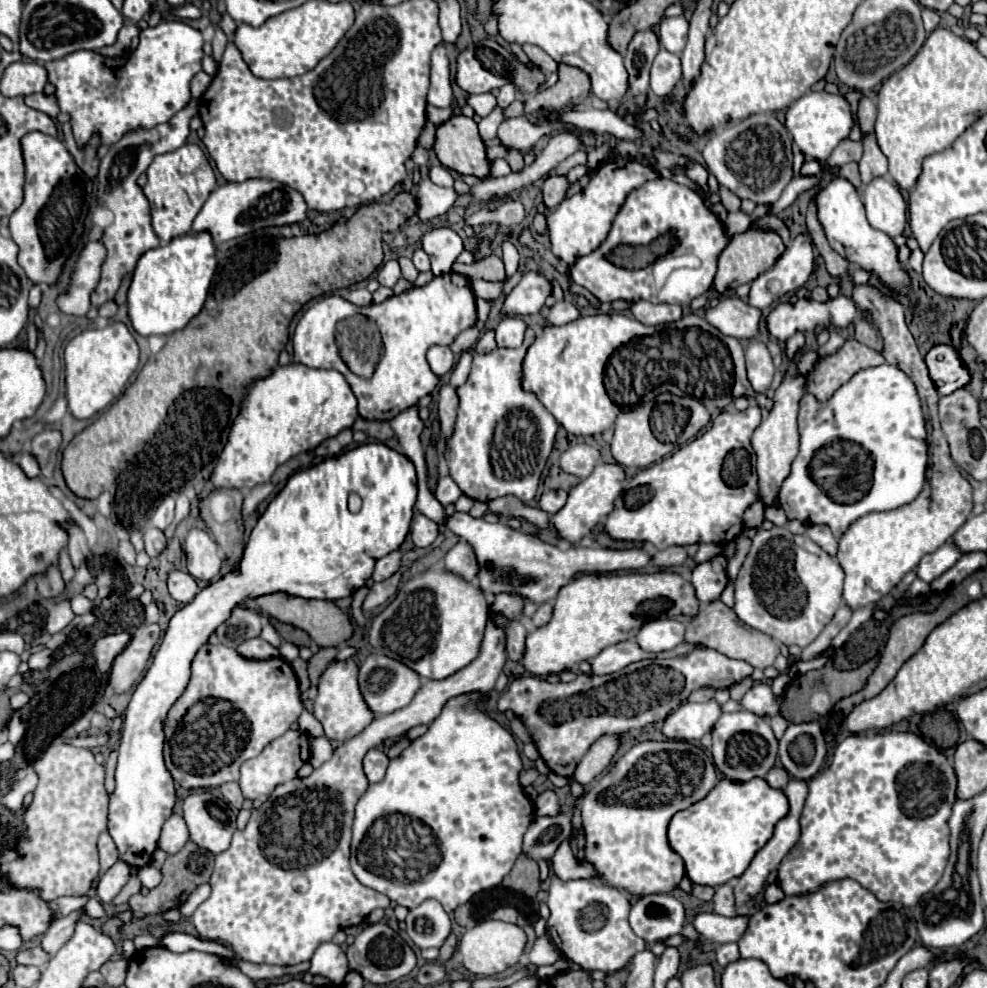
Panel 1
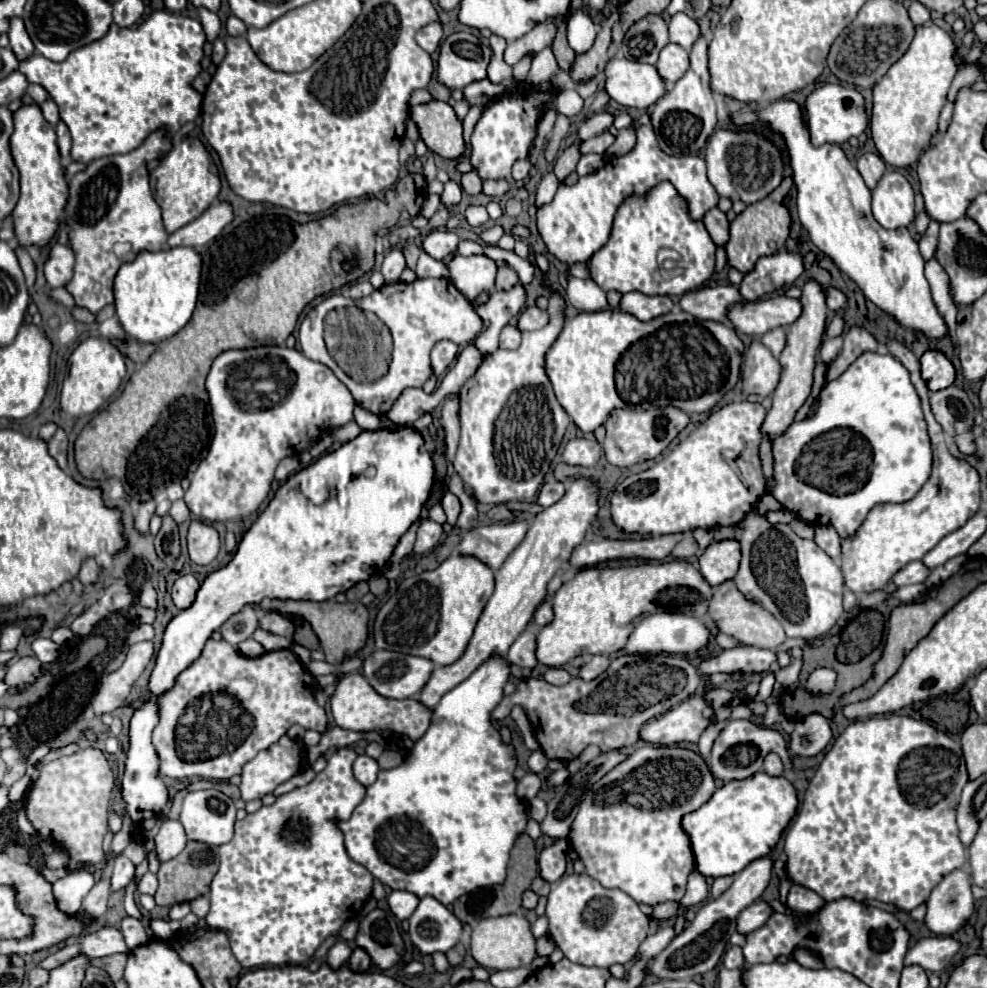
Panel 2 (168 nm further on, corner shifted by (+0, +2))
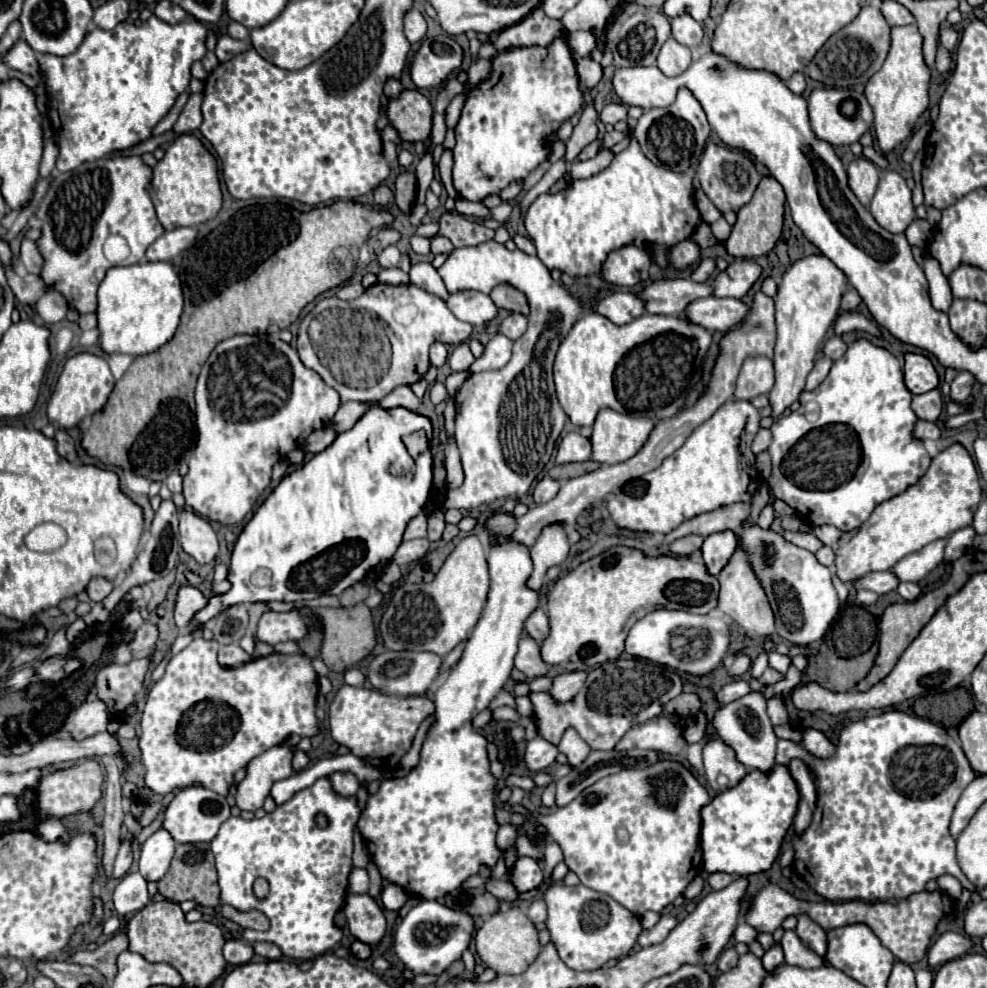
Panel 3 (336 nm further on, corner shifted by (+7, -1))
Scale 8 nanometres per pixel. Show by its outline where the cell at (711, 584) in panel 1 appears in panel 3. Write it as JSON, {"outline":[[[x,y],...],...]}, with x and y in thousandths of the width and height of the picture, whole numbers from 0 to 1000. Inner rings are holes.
{"outline":[[[733,536],[716,543],[710,553],[710,559],[718,581],[726,583],[733,577],[733,573],[739,569],[745,555],[747,555],[747,543],[741,536]]]}

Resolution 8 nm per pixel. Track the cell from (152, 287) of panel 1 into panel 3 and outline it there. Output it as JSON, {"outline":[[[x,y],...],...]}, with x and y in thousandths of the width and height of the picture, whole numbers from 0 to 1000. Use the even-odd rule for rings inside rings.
{"outline":[[[143,265],[127,271],[112,271],[98,296],[98,332],[102,352],[108,358],[153,358],[175,342],[183,316],[183,285],[171,265]]]}

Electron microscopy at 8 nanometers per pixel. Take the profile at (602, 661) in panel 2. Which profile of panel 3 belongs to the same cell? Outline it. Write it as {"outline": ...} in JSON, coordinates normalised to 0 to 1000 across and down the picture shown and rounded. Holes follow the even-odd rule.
{"outline":[[[570,680],[570,682],[562,684],[560,694],[556,698],[558,706],[566,713],[572,713],[572,711],[581,709],[585,704],[585,700],[589,698],[593,686],[595,686],[593,680]]]}

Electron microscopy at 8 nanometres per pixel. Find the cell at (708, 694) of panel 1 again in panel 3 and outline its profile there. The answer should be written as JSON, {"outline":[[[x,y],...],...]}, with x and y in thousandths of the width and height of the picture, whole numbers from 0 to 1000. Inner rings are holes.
{"outline":[[[755,662],[747,664],[743,672],[740,674],[740,683],[745,685],[754,682],[760,677],[761,670],[759,664]]]}

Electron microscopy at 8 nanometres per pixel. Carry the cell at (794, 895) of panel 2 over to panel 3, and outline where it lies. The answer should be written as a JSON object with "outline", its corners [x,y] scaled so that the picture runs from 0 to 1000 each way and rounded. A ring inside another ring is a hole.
{"outline":[[[816,925],[807,929],[807,947],[812,949],[812,953],[816,955],[816,960],[824,962],[826,966],[830,966],[832,970],[838,966],[838,945],[832,937],[828,937],[826,933],[822,933]]]}

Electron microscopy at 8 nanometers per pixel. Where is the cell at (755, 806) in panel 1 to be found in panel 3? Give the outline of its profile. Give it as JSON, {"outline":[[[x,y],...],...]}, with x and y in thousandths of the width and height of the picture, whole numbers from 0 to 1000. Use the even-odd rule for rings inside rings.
{"outline":[[[787,773],[781,781],[761,779],[745,798],[726,804],[710,822],[712,879],[718,885],[728,881],[749,887],[779,881],[789,866],[807,814],[810,800],[797,775]]]}

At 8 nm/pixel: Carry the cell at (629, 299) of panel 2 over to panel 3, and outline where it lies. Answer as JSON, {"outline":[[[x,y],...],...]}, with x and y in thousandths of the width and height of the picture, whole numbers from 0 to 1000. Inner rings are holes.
{"outline":[[[621,296],[619,300],[613,300],[605,308],[605,318],[617,322],[621,328],[637,328],[645,320],[653,316],[651,304],[645,302],[641,296]]]}

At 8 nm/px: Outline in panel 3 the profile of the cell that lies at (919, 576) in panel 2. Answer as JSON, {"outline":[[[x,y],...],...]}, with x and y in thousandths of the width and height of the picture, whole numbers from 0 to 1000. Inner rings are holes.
{"outline":[[[897,577],[897,579],[880,579],[880,581],[872,583],[872,585],[868,585],[866,589],[862,589],[864,595],[882,597],[887,601],[899,601],[899,599],[907,597],[909,591],[911,591],[911,587],[901,577]]]}

